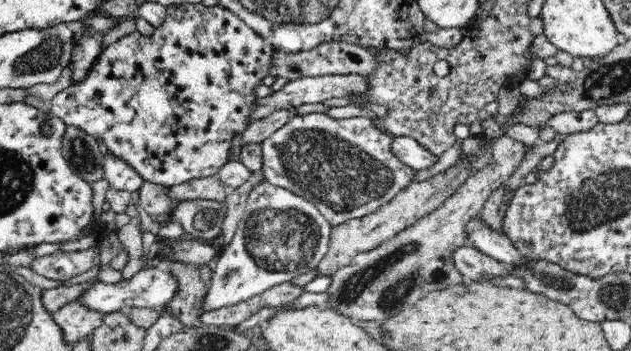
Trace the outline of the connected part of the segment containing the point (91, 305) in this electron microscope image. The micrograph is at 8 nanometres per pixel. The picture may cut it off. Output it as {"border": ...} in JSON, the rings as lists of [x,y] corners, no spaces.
{"border":[[[152,264],[138,271],[130,280],[122,279],[117,283],[107,284],[93,278],[89,281],[87,289],[83,289],[82,295],[75,303],[81,303],[87,310],[97,311],[103,315],[133,307],[164,310],[170,303],[172,296],[176,295],[176,291],[177,282],[175,282],[175,278]]]}

